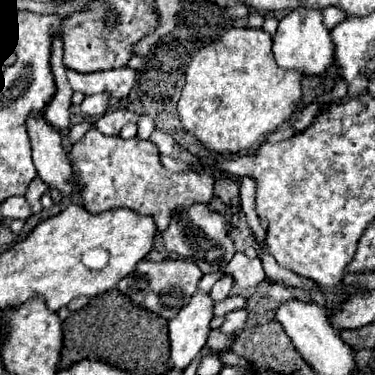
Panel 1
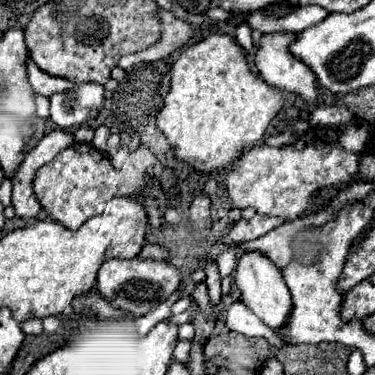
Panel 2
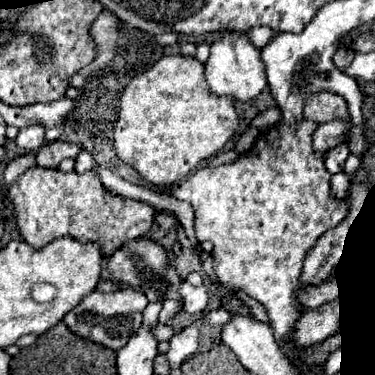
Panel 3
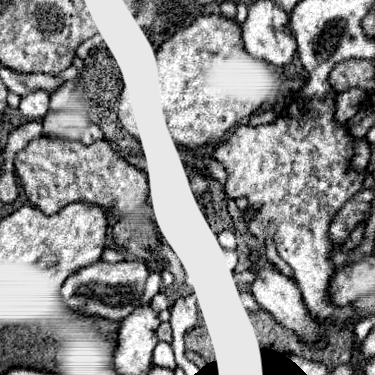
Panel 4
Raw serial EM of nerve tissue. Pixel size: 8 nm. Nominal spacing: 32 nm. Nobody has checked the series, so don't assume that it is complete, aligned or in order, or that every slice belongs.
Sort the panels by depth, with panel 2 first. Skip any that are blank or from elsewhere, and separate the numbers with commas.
2, 4, 3, 1

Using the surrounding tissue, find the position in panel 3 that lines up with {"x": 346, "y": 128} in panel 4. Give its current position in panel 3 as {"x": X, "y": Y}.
{"x": 321, "y": 163}

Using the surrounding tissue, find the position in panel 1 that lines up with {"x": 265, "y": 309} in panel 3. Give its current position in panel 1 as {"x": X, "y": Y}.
{"x": 318, "y": 287}

